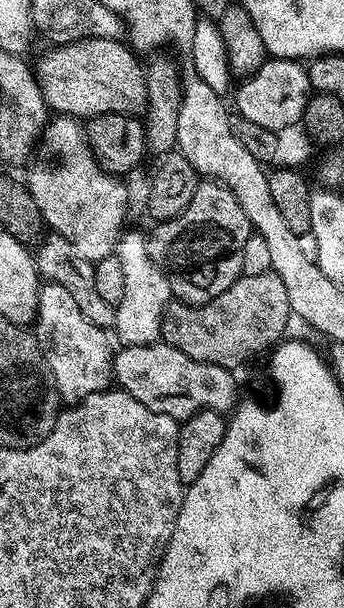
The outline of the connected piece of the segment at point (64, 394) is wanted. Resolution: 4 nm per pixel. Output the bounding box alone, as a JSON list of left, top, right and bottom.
[35,283,115,406]

